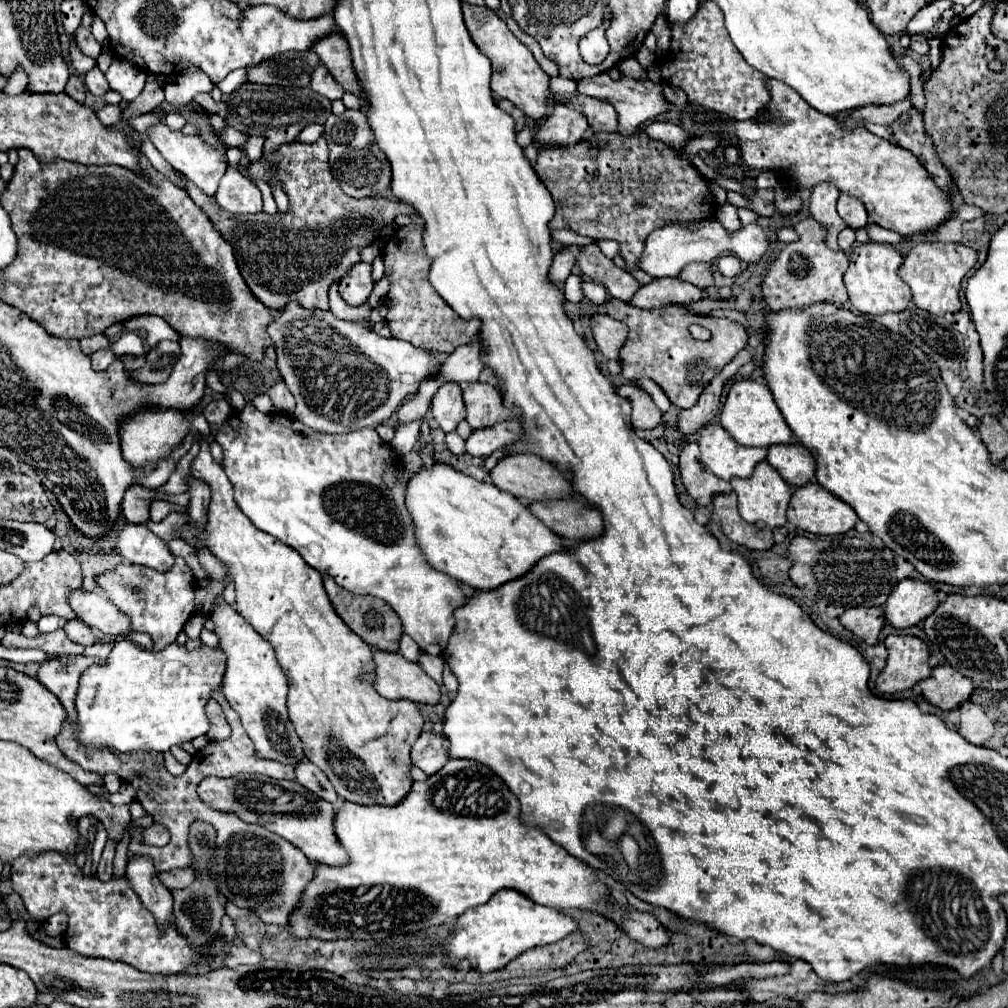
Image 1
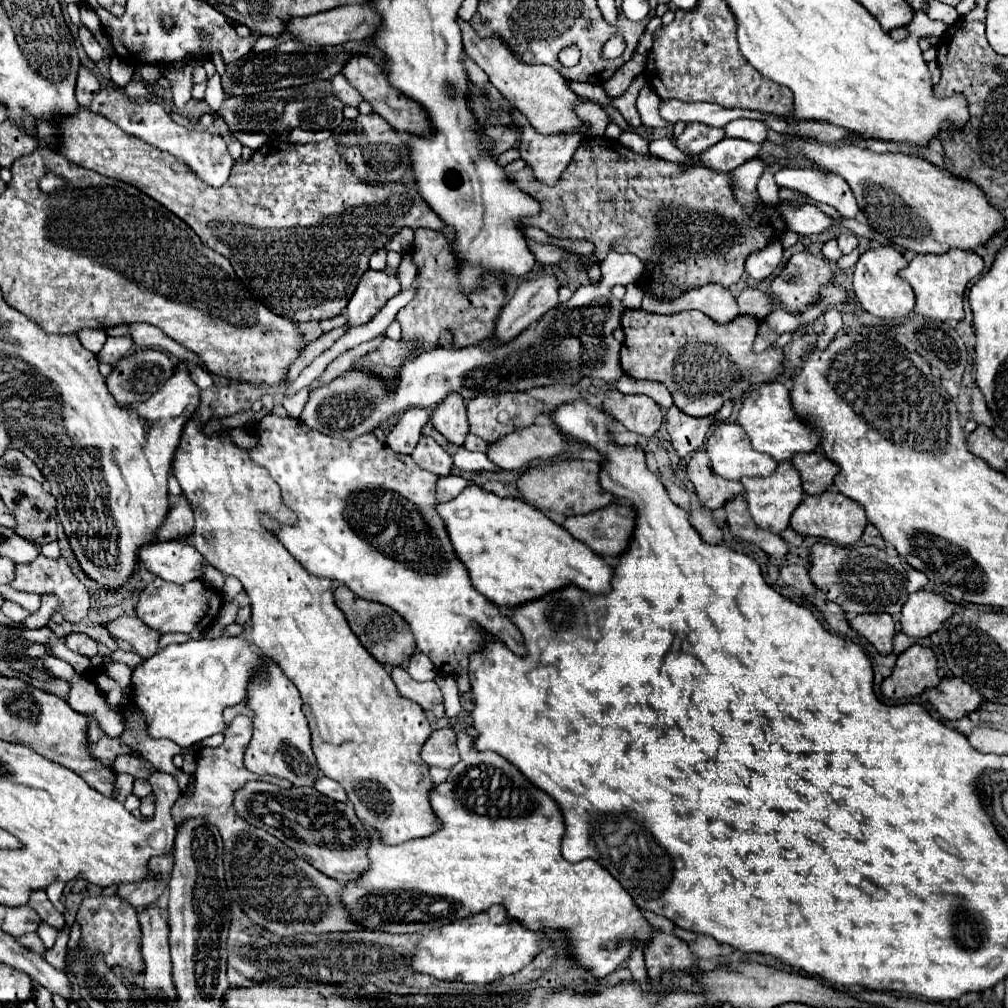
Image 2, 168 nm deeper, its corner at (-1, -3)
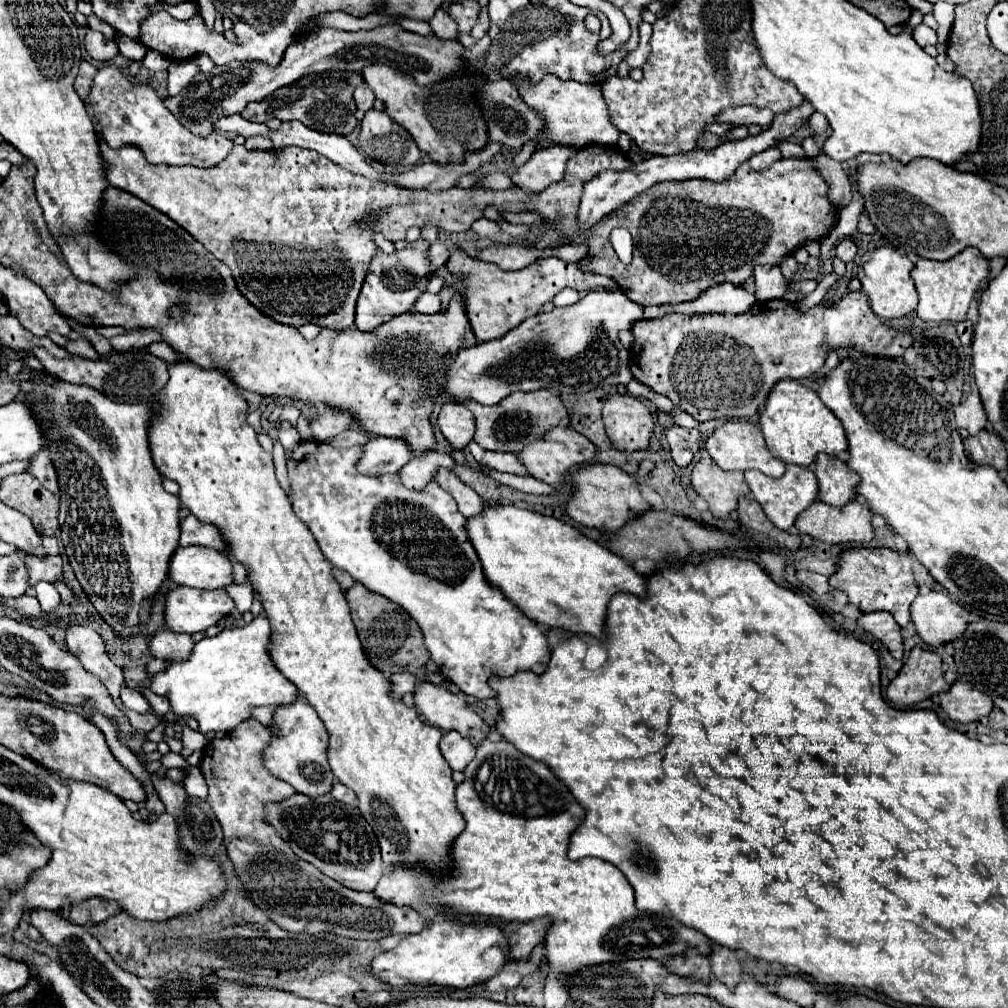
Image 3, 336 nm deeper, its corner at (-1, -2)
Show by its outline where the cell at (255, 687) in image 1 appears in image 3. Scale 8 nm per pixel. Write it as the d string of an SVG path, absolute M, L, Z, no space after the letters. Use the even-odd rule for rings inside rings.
M301 700L289 706L277 706L275 726L271 728L271 732L273 740L263 754L263 762L269 768L269 772L281 778L283 782L291 784L299 794L305 794L309 798L329 794L335 784L335 776L333 772L329 774L327 764L329 734L325 724L319 720L317 712L309 704L303 704Z

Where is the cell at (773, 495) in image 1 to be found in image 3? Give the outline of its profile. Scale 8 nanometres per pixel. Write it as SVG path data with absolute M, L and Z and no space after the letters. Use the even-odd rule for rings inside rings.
M787 466L787 472L781 478L765 476L759 470L747 470L745 480L751 488L753 498L765 508L767 518L781 530L791 530L793 524L795 524L797 514L807 510L817 500L817 494L819 494L817 476L813 474L813 470L809 470L805 466Z

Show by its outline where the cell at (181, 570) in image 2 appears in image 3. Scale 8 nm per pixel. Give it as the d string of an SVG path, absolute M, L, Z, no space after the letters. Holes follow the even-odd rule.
M205 546L177 548L169 564L169 578L181 586L217 590L233 584L233 568L223 552Z

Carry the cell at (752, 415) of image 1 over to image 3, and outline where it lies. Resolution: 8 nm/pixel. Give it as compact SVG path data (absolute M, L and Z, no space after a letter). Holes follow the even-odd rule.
M783 380L775 384L767 398L765 410L759 414L759 424L773 456L787 464L811 466L819 452L837 456L847 450L847 436L841 420L821 402L815 390L795 380Z

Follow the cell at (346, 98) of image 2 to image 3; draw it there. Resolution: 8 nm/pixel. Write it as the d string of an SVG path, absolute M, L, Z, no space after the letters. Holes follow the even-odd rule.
M363 84L363 86L359 86L359 88L355 88L353 98L355 98L355 104L357 104L357 108L359 108L359 110L367 112L367 110L371 110L371 108L373 108L375 96L373 96L373 90L371 90L371 88L367 88L365 84Z

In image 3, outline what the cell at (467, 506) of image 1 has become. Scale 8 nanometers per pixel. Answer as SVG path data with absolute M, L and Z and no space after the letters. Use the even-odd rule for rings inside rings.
M513 504L485 506L481 516L467 520L467 532L487 580L515 602L523 614L545 628L561 628L605 640L609 600L617 592L647 598L647 578L643 574L557 518L533 514Z

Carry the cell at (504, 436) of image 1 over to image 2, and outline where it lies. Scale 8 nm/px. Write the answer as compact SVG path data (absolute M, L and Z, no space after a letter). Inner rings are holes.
M525 427L489 443L487 457L501 469L523 469L531 461L551 459L563 449L563 435L551 427Z

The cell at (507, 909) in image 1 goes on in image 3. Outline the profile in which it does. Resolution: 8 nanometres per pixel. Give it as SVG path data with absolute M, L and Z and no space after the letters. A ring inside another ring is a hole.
M433 922L419 934L405 936L393 950L381 952L373 962L373 974L397 988L405 984L435 984L445 988L469 988L493 978L507 962L507 938L497 924L465 926L459 922Z

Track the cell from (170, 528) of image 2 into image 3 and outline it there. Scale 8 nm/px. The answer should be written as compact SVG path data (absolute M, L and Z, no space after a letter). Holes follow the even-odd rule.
M189 514L183 522L181 522L181 546L207 546L207 548L215 548L219 552L227 552L227 544L225 538L221 536L219 528L213 524L203 524L199 522L193 514Z

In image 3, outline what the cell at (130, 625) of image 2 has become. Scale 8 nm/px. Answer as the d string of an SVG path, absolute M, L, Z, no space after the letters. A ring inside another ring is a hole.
M159 630L155 636L149 636L147 642L153 656L161 660L185 660L195 644L189 634L177 634L171 630Z

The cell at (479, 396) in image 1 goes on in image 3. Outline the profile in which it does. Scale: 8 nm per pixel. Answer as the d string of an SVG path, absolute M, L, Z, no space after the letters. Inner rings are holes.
M535 390L535 392L517 392L513 396L507 396L495 406L483 406L475 400L465 402L467 408L475 414L477 420L477 432L473 440L485 448L485 450L497 450L497 452L521 452L525 444L531 444L537 440L537 436L543 436L549 428L561 424L563 418L567 418L567 408L559 400L559 396L551 394L549 390Z

